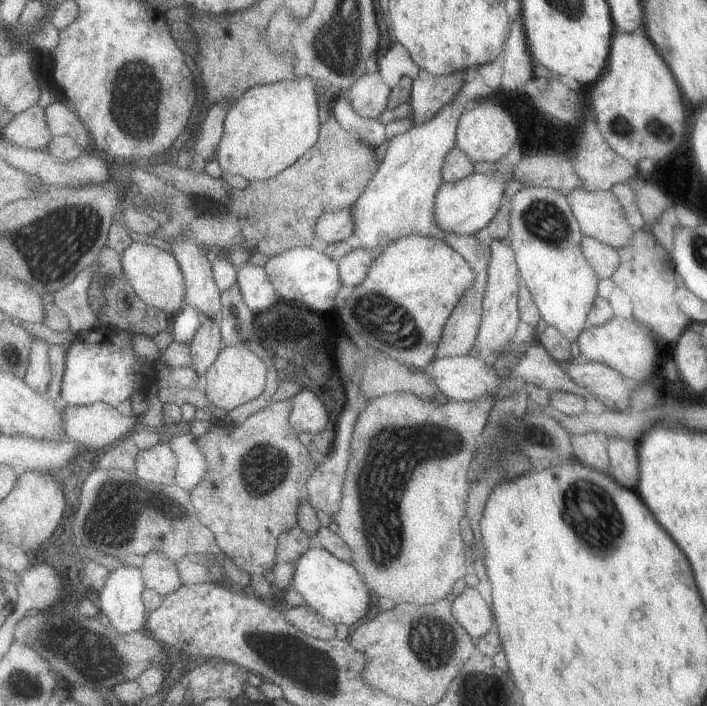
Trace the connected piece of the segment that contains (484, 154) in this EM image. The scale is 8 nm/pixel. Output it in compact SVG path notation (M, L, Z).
M491 100L489 102L471 102L459 124L459 132L457 132L459 148L463 152L467 152L473 162L483 162L483 164L493 166L495 162L499 162L503 156L507 156L511 152L511 148L519 140L517 130L519 128L515 124L513 116L509 114L509 110L503 104L491 102Z

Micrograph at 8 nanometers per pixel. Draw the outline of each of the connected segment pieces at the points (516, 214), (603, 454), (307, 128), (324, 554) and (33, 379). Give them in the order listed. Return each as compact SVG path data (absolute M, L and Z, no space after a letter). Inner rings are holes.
M521 188L511 200L511 246L519 256L523 284L533 292L541 320L547 326L559 328L567 340L579 342L583 332L593 328L589 316L595 300L599 300L597 284L601 276L587 260L583 226L575 216L571 200L553 188Z
M601 434L573 436L573 448L575 448L575 460L579 460L585 466L591 466L595 470L601 470L605 474L611 472L609 440L605 436L601 436Z
M313 78L295 82L277 82L251 88L235 106L231 106L225 136L219 148L223 174L239 174L245 180L269 182L287 168L295 166L315 144L319 144L323 124L319 116L319 90Z
M315 544L307 554L301 556L297 576L293 580L293 588L305 598L309 606L313 606L319 614L333 620L335 624L359 624L369 612L371 606L371 594L369 584L365 576L359 572L355 564L349 564L335 556L329 550L323 550L319 544Z
M35 338L31 368L25 376L25 382L43 396L47 396L47 392L51 388L51 380L53 380L53 368L51 368L49 352L51 352L51 344L47 344L41 338Z

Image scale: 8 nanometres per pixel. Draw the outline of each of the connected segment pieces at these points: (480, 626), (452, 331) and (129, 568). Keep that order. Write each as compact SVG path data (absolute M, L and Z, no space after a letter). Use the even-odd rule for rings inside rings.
M467 586L459 598L453 598L453 612L475 640L481 640L495 630L495 618L489 600L483 598L477 588Z
M449 234L445 240L447 240L455 250L459 250L463 256L467 256L467 260L471 262L471 266L473 266L475 272L477 272L477 284L475 284L475 286L465 294L465 298L459 302L459 306L457 306L455 312L453 312L453 316L449 318L435 360L445 360L445 358L463 358L463 356L469 356L473 348L477 350L479 336L481 336L481 326L483 326L483 316L485 316L485 298L487 298L487 288L489 288L489 278L491 278L491 274L489 274L489 268L491 268L491 248L487 248L485 258L479 258L477 252L475 252L475 248L477 248L477 244L479 244L475 236Z
M135 562L123 564L111 572L107 588L99 592L101 614L105 614L111 626L123 634L145 630L149 610L143 594L147 588L145 574L135 566Z

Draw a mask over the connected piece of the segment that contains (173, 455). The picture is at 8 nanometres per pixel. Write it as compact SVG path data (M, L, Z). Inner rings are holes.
M157 444L157 446L151 448L151 450L141 450L141 452L139 452L137 474L139 474L143 480L151 482L151 484L157 484L157 486L161 486L161 484L175 484L175 476L179 474L177 468L179 468L179 456L177 456L177 452L173 450L171 444Z

